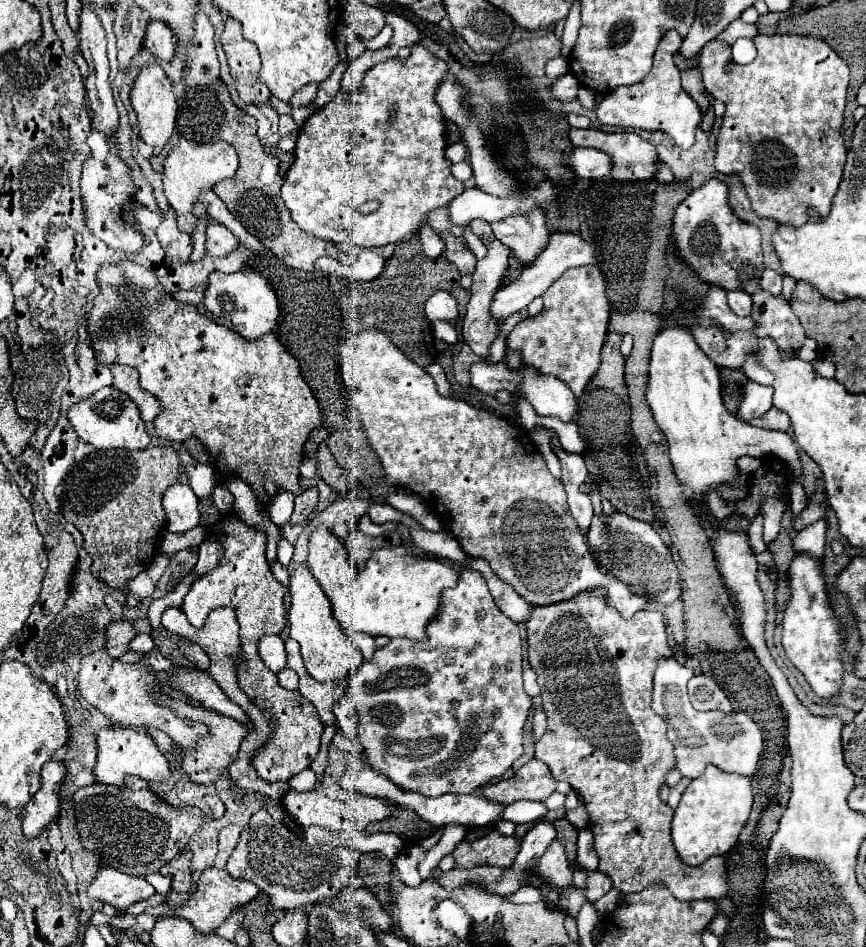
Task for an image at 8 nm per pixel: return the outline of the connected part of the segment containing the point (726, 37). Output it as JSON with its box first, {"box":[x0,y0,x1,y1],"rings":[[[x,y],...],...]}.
{"box":[717,18,758,44],"rings":[[[739,18],[731,22],[724,32],[718,35],[717,39],[724,40],[724,42],[728,42],[728,44],[734,44],[734,42],[736,42],[738,38],[742,38],[742,36],[754,38],[756,34],[758,34],[756,24],[746,24],[746,22],[742,22]]]}

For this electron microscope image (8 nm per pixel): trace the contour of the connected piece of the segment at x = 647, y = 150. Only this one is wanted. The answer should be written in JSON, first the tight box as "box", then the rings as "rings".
{"box":[568,128,660,180],"rings":[[[572,128],[568,132],[568,138],[572,142],[572,146],[584,146],[584,148],[596,148],[602,152],[608,152],[610,160],[612,160],[612,170],[610,170],[610,178],[612,180],[654,180],[660,158],[656,148],[640,138],[638,134],[630,134],[630,132],[602,132],[598,128]]]}

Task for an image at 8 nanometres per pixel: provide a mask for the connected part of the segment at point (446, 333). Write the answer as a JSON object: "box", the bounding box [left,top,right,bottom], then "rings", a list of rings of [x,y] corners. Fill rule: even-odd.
{"box":[432,321,457,344],"rings":[[[436,321],[432,324],[433,336],[438,340],[444,340],[446,344],[454,344],[457,341],[455,325],[446,321]]]}

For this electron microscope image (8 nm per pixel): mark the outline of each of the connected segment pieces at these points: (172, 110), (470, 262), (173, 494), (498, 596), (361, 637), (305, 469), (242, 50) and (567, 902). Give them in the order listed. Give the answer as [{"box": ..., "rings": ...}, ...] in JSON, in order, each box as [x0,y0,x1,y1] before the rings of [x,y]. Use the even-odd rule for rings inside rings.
[{"box":[130,64,178,154],"rings":[[[150,64],[142,68],[136,76],[136,80],[130,86],[130,102],[138,118],[138,134],[140,138],[152,148],[152,154],[160,154],[164,144],[174,132],[174,122],[176,122],[176,110],[178,110],[178,100],[172,92],[172,82],[158,64]]]},{"box":[438,232,476,274],"rings":[[[440,232],[438,236],[442,238],[442,242],[446,242],[442,256],[448,262],[452,262],[460,270],[460,274],[472,274],[476,266],[476,256],[472,254],[472,250],[468,250],[468,246],[460,238],[456,238],[452,232]]]},{"box":[162,484,200,534],"rings":[[[172,484],[164,492],[162,506],[166,512],[166,530],[182,534],[200,526],[198,498],[186,484]]]},{"box":[464,558,536,622],"rings":[[[470,558],[464,568],[470,568],[470,570],[476,570],[484,576],[488,588],[490,588],[490,594],[496,602],[496,606],[500,608],[502,614],[506,614],[508,618],[512,618],[514,622],[524,622],[530,618],[532,610],[536,608],[534,604],[528,604],[522,596],[518,596],[510,584],[506,584],[504,580],[500,580],[494,570],[488,566],[488,562],[484,558]]]},{"box":[352,632,376,662],"rings":[[[356,632],[356,634],[352,636],[352,642],[360,648],[360,652],[362,652],[362,656],[364,656],[364,660],[366,660],[366,662],[368,662],[368,660],[372,658],[372,654],[376,652],[374,638],[372,638],[372,636],[368,636],[368,634],[360,634],[360,632]]]},{"box":[300,456,317,478],"rings":[[[310,456],[310,458],[304,458],[302,466],[300,466],[300,474],[304,478],[314,478],[317,475],[317,458],[316,456]]]},{"box":[220,18,270,106],"rings":[[[232,18],[226,20],[226,28],[222,32],[220,44],[226,52],[230,74],[236,80],[240,98],[246,104],[260,106],[260,98],[264,96],[264,92],[270,92],[270,90],[256,78],[260,70],[260,54],[252,42],[244,40],[240,22]]]},{"box":[554,886,588,916],"rings":[[[570,886],[570,888],[566,888],[566,890],[554,890],[554,892],[558,894],[558,900],[560,900],[558,906],[560,906],[566,914],[570,914],[570,916],[576,916],[578,910],[580,910],[580,906],[582,906],[584,902],[588,902],[586,896],[584,896],[584,890],[576,890],[574,886]]]}]

